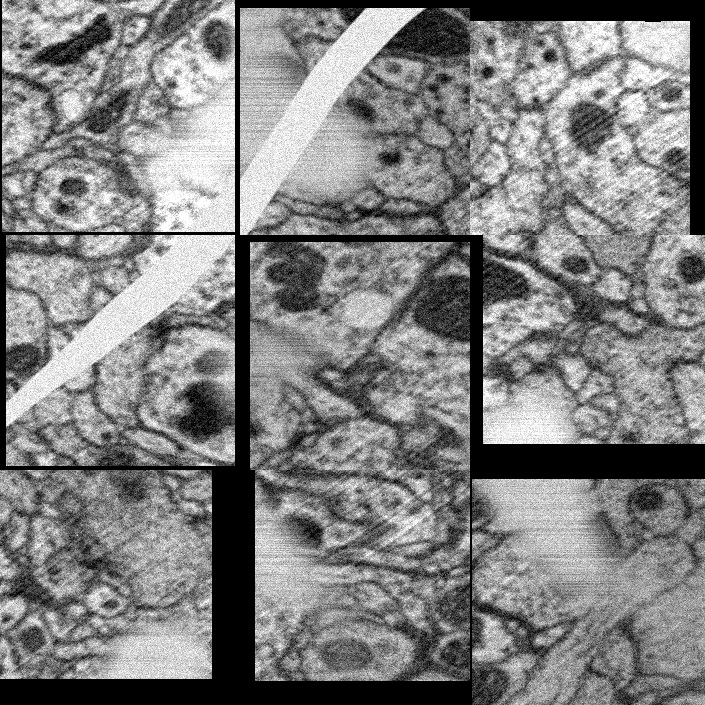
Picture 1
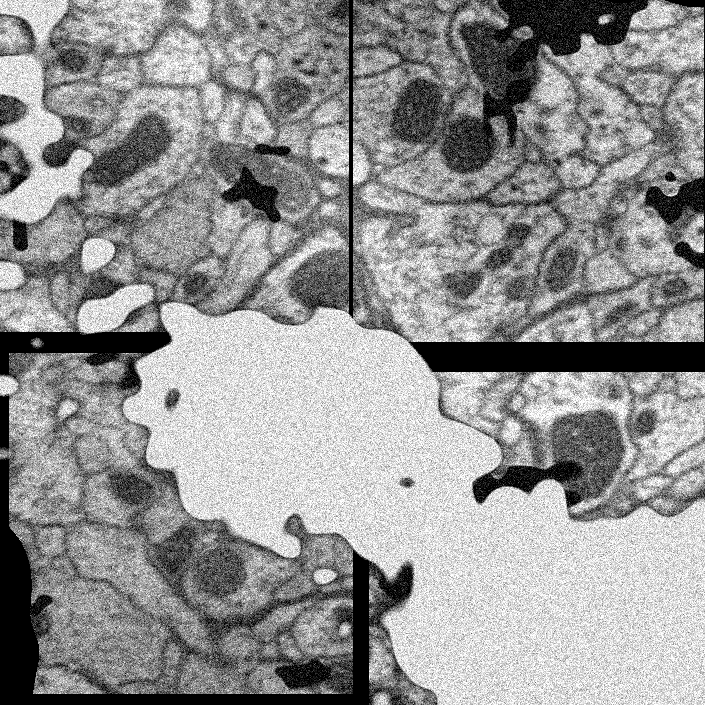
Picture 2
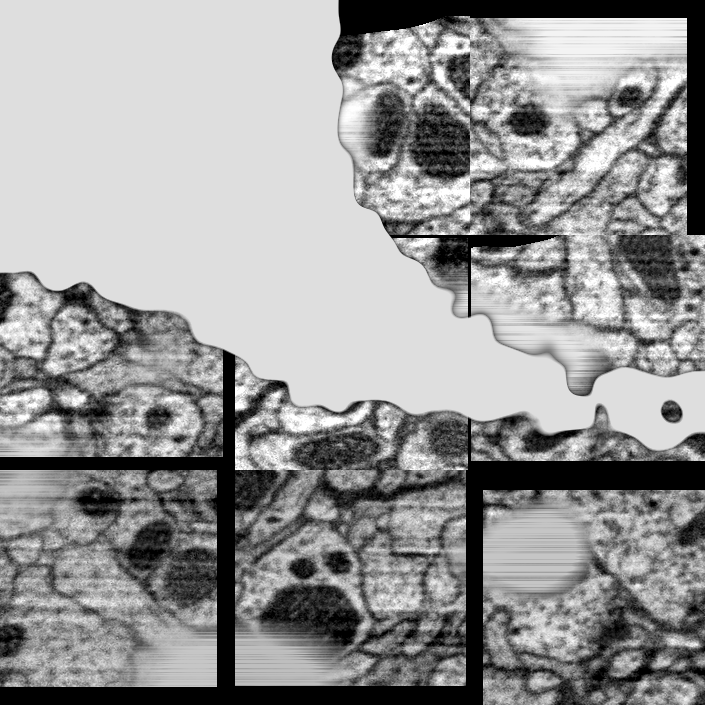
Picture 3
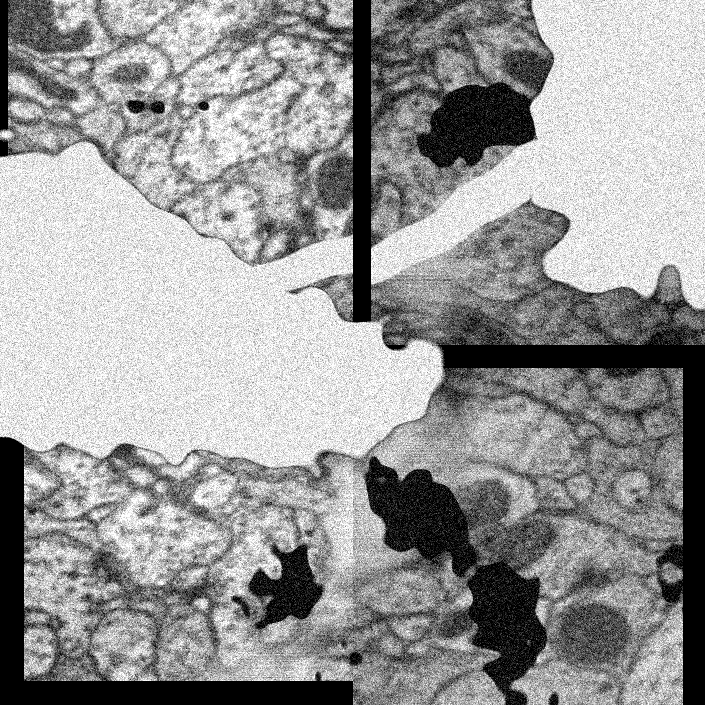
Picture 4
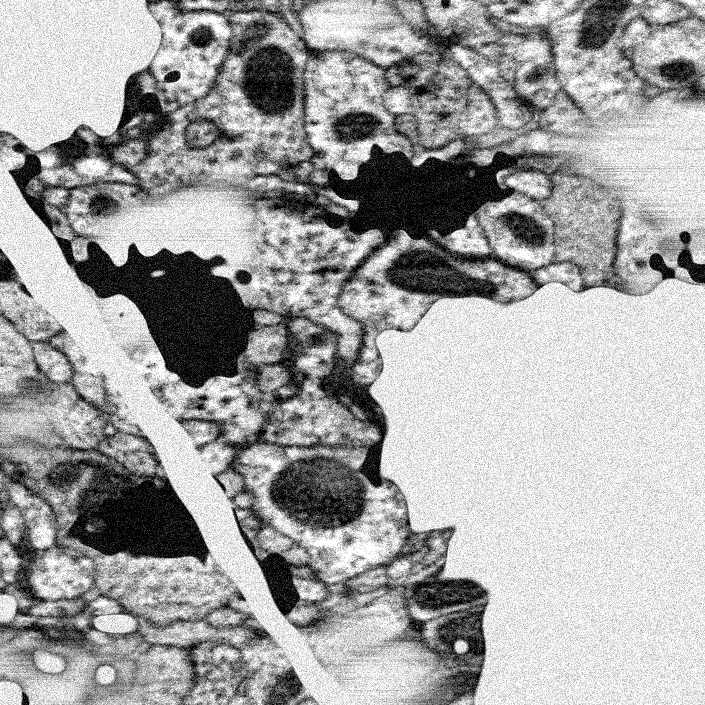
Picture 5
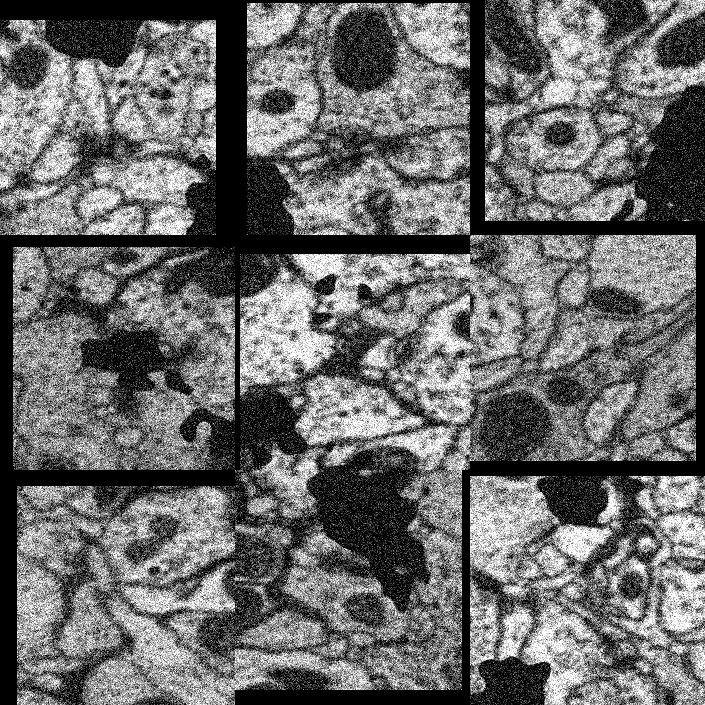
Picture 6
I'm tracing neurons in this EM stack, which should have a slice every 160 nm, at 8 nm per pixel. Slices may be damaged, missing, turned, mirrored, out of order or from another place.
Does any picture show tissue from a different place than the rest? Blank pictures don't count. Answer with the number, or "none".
none

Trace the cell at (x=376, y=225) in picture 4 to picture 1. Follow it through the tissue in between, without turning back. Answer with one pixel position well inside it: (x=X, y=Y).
(x=326, y=285)

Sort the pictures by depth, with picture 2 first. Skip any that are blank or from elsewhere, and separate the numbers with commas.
2, 3, 1, 6, 5, 4

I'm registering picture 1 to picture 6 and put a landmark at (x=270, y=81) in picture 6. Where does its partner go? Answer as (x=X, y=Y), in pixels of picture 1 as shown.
(x=396, y=138)

